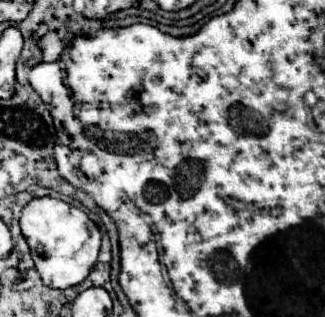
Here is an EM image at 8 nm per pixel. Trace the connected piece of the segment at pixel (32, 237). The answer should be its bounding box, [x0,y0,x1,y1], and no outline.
[20,196,100,290]

